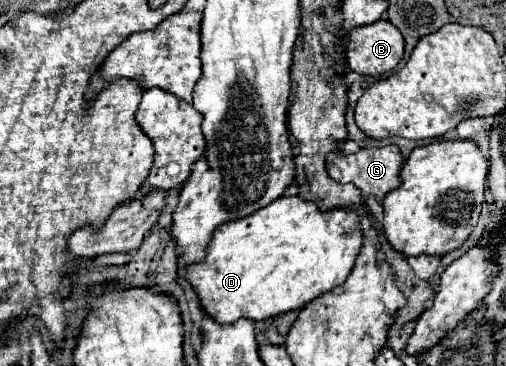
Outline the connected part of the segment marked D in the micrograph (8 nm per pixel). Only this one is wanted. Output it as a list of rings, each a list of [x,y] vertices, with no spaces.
[[[284,195],[248,217],[220,225],[212,235],[204,261],[188,267],[186,279],[198,293],[204,311],[214,321],[234,323],[240,317],[262,321],[292,309],[302,309],[314,297],[320,297],[320,293],[342,285],[356,261],[362,241],[360,217],[354,209],[334,207],[330,211],[318,211],[314,201]]]

